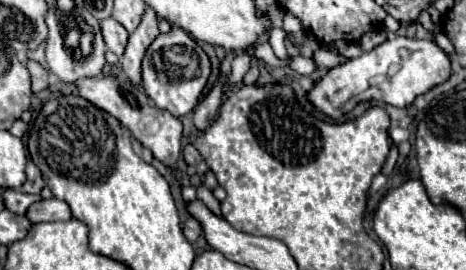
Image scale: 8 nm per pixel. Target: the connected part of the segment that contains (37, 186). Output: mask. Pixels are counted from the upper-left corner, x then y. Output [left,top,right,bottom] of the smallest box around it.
[20,161,44,193]

